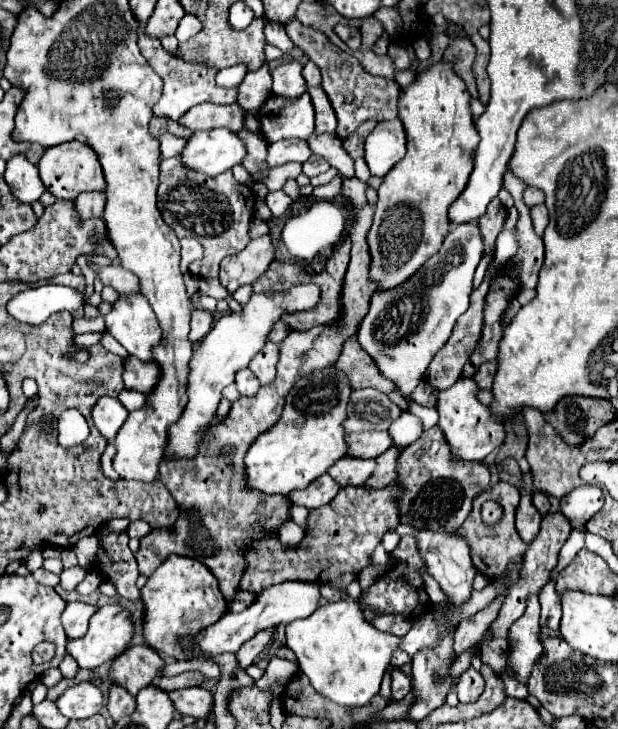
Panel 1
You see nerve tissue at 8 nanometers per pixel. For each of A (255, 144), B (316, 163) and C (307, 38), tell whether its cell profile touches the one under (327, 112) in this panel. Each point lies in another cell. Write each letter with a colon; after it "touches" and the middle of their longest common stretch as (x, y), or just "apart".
A: apart
B: apart
C: touches (331, 107)

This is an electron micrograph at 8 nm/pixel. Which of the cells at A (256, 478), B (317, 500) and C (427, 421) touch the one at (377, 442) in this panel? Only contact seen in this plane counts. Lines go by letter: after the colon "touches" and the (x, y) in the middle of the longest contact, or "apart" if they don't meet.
A: touches (348, 444)
B: apart
C: apart

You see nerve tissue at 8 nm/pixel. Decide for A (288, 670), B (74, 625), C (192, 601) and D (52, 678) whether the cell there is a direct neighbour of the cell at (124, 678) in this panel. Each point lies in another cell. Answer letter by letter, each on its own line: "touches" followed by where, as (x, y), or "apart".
A: apart
B: apart
C: touches (151, 647)
D: apart

